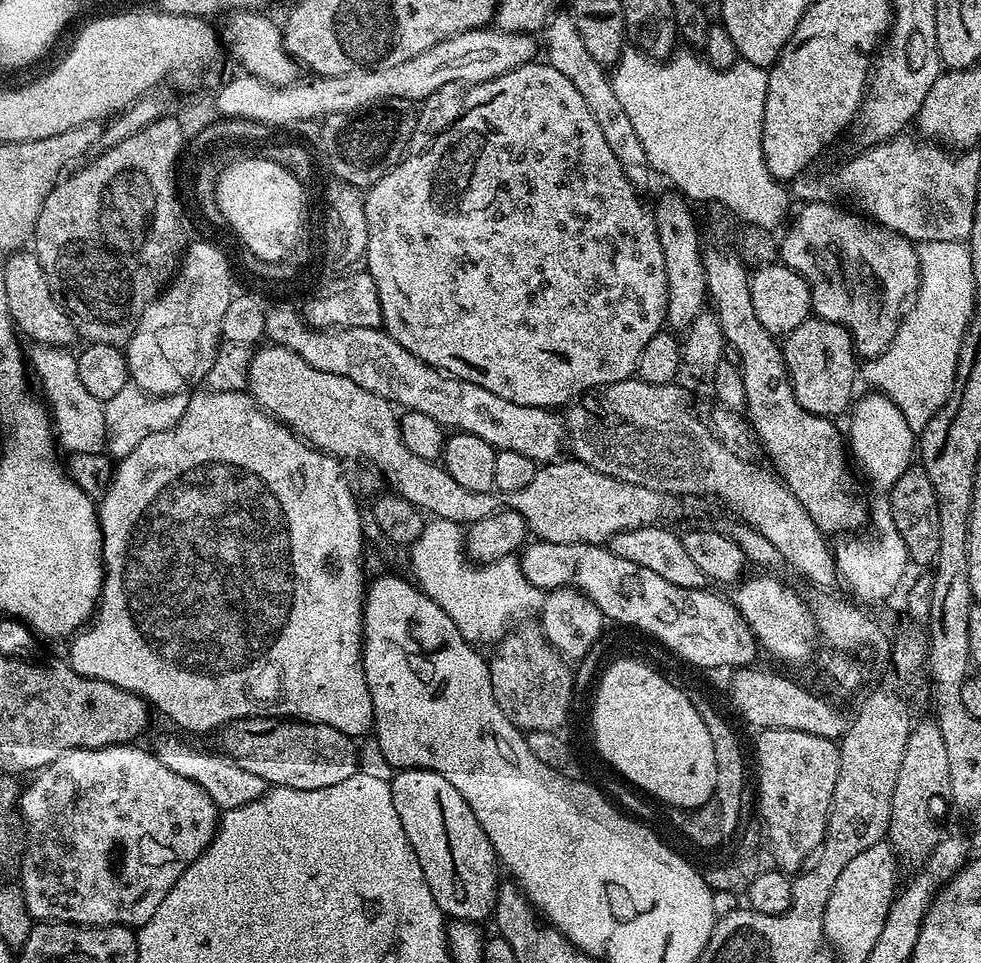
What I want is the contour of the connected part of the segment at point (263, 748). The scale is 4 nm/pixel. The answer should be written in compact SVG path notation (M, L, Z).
M247 716L241 720L231 720L219 729L219 751L230 757L242 770L250 770L250 774L258 774L270 786L293 788L294 790L318 790L322 786L335 786L350 774L358 771L356 764L356 744L353 737L342 734L342 730L334 730L334 726L314 724L311 720L295 718L277 718L274 716Z

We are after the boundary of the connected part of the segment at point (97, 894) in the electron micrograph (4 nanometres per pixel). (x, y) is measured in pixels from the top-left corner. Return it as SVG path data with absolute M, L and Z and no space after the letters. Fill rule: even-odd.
M111 744L111 745L110 745L110 746L109 746L109 748L75 748L75 749L74 749L74 750L66 750L66 754L62 754L62 755L61 755L61 756L59 756L59 757L58 757L58 759L56 759L56 760L55 760L55 761L54 761L54 762L50 762L50 763L49 763L49 764L47 764L47 766L46 766L46 767L44 767L44 768L41 768L41 769L39 769L39 771L37 771L37 772L36 772L36 773L35 773L35 775L33 775L33 776L32 776L32 777L31 777L31 780L32 780L32 779L33 779L33 780L32 780L32 785L30 785L30 786L29 786L29 788L28 788L28 789L26 789L26 790L25 790L25 792L24 792L24 789L23 789L23 791L21 791L21 792L20 792L20 793L19 793L19 796L18 796L18 811L19 811L19 813L20 813L20 815L21 815L21 817L22 817L22 824L23 824L23 827L24 827L24 828L25 828L25 829L26 829L26 833L27 833L27 837L28 837L28 838L29 838L29 840L30 840L30 841L31 841L31 842L32 842L32 846L31 846L31 847L30 847L30 849L29 849L29 856L27 856L27 857L26 857L26 858L25 858L25 859L24 859L24 860L23 860L23 861L22 861L22 863L21 863L21 864L20 864L20 885L19 885L19 886L20 886L20 888L22 888L22 889L23 889L23 891L24 891L24 896L25 896L25 902L26 902L26 906L28 906L28 907L29 907L29 912L30 912L30 914L31 914L31 915L32 915L32 919L33 919L33 921L36 921L36 922L59 922L59 923L62 923L62 924L87 924L87 925L89 925L89 926L99 926L99 925L102 925L102 924L123 924L123 925L125 925L125 926L139 926L139 925L141 925L141 924L145 924L145 923L146 923L146 922L150 922L150 917L152 917L152 916L153 916L153 915L154 915L154 910L158 910L158 906L159 906L159 905L160 905L160 903L161 903L161 902L162 902L162 898L166 898L166 894L170 894L170 890L171 890L171 889L172 889L172 887L173 887L173 886L174 886L174 882L178 882L178 878L182 878L182 874L183 874L183 873L184 873L184 872L185 872L185 871L186 871L186 869L187 869L187 868L189 868L189 866L190 866L190 865L191 865L191 864L193 864L193 862L195 862L195 860L196 860L196 859L197 859L197 858L199 858L199 856L201 856L201 854L203 854L203 853L204 853L204 851L205 851L205 850L207 850L207 848L208 848L208 843L210 843L210 842L211 842L211 840L213 840L213 838L214 838L214 837L216 837L216 830L217 830L217 827L218 827L218 809L217 809L217 806L216 806L216 804L215 804L215 802L214 802L214 801L213 801L213 800L212 800L212 799L211 799L211 798L210 798L210 794L206 794L206 790L202 790L202 786L198 786L198 782L192 782L192 781L191 781L191 780L190 780L190 778L186 778L186 777L183 777L183 776L182 776L182 774L176 774L176 773L175 773L175 772L174 772L174 770L170 770L170 766L166 766L166 765L165 765L165 764L164 764L164 763L162 763L162 761L161 761L161 760L160 760L160 759L158 759L158 758L157 758L157 757L156 757L156 753L155 753L155 751L152 751L152 750L149 750L149 749L148 749L148 752L147 752L147 750L146 750L146 749L144 749L144 748L136 748L136 747L140 747L140 746L133 746L133 745L132 745L132 744Z

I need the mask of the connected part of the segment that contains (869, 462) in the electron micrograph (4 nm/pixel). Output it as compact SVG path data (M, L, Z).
M870 392L870 395L862 399L859 397L851 409L849 418L848 446L855 465L857 462L865 473L868 482L867 495L889 498L889 491L893 489L894 483L898 482L898 478L913 463L916 434L896 404L884 393Z

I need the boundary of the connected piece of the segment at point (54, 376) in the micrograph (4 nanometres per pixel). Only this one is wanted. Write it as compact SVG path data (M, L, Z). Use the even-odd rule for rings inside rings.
M49 347L40 360L40 376L48 395L51 415L54 417L54 436L65 453L99 452L105 447L104 435L110 420L104 417L105 405L94 394L89 394L82 378L78 378L78 362L71 351Z

